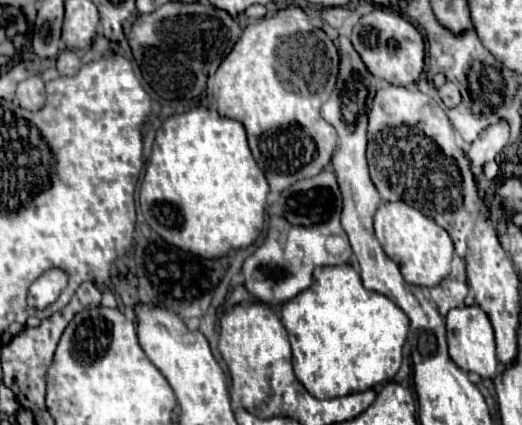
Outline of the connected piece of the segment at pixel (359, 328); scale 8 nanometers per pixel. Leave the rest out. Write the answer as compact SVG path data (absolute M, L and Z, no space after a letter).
M349 264L317 268L313 284L283 304L281 320L293 348L295 376L315 398L365 392L393 380L409 332L405 312L387 296L365 290L359 272Z

